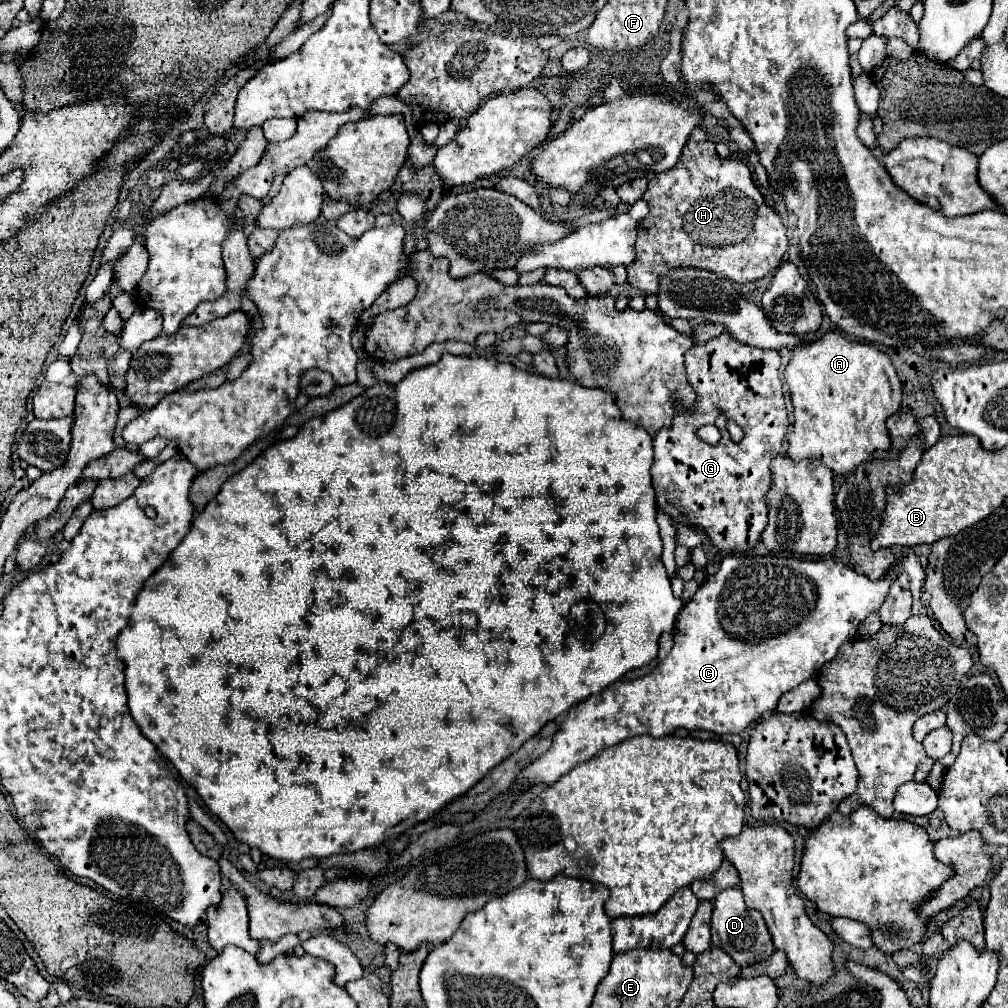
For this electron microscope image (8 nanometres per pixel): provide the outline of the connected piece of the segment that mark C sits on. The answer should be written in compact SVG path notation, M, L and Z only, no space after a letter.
M773 554L747 558L727 556L721 562L717 574L707 576L691 602L679 612L673 630L675 644L669 656L647 676L631 682L619 680L605 688L603 694L593 694L585 702L573 706L561 720L553 746L533 764L529 764L517 776L517 782L529 782L529 786L539 782L553 784L573 766L587 762L597 752L617 746L633 736L649 734L659 738L673 734L675 728L685 728L689 732L707 730L713 734L743 732L749 724L759 720L763 712L773 710L785 692L797 688L803 680L813 678L845 642L855 640L859 624L869 614L879 612L895 576L899 574L901 560L903 558L897 558L883 578L869 580L867 576L831 558L811 562Z

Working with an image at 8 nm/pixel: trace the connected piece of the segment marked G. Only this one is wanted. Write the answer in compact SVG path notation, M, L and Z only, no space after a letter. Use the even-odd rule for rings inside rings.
M727 332L701 346L691 346L685 352L687 380L697 394L695 412L675 412L671 428L661 428L655 434L655 462L651 466L653 488L657 494L657 506L673 522L687 524L705 530L711 544L725 552L753 550L759 542L763 528L767 526L765 494L771 484L771 460L779 454L783 436L787 432L787 410L779 380L779 354L763 348L751 348L733 340ZM733 420L745 432L741 442L733 442L727 432L727 422ZM703 424L713 424L721 432L721 440L711 446L703 442L695 432Z

